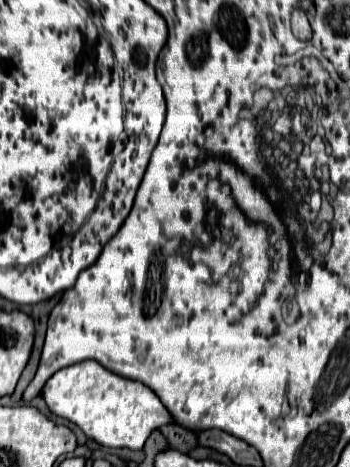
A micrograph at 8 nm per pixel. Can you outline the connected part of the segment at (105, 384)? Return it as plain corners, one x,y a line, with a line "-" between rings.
81,361
59,369
45,383
43,399
55,415
75,423
89,439
105,447
139,451
153,431
173,423
167,407
163,407
159,397
147,385
119,377
95,361

